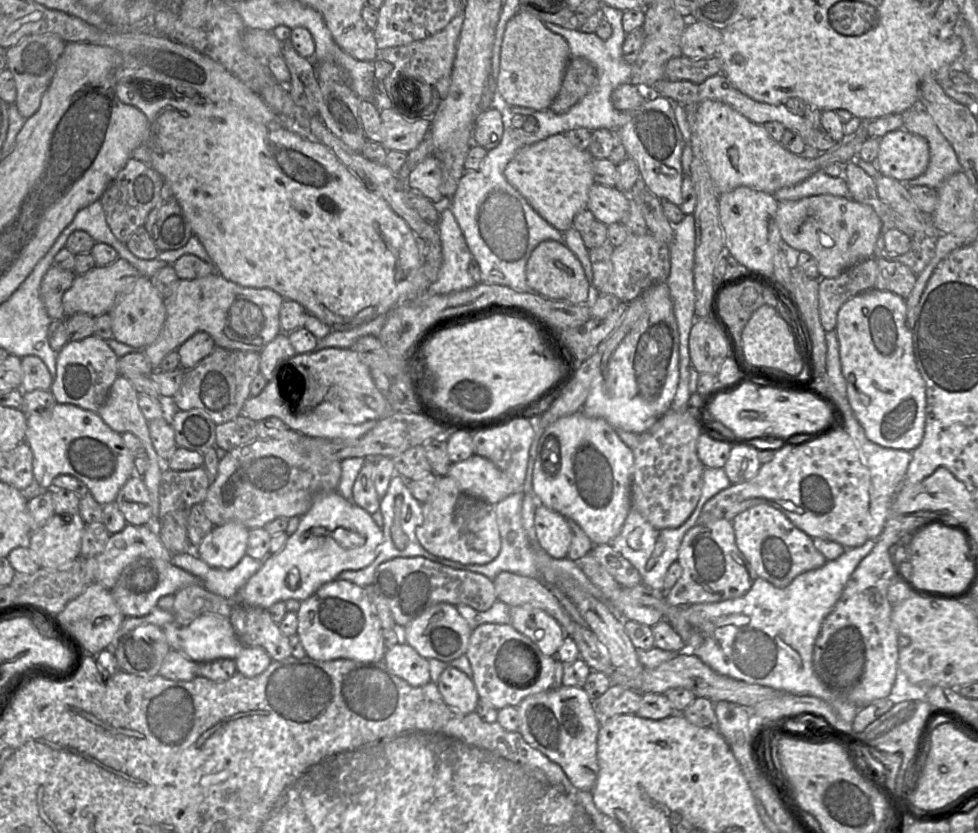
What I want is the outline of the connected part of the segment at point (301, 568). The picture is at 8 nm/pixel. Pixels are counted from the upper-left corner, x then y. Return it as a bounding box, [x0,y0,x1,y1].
[233,491,383,609]

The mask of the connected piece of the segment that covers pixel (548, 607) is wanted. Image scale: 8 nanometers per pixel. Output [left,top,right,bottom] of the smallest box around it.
[493,571,574,635]

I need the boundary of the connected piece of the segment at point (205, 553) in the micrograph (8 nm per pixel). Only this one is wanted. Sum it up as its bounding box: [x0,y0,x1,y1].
[194,521,249,568]

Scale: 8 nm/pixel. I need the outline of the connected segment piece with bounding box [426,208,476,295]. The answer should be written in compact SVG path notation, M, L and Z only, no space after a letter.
M449 208L442 210L437 222L437 231L443 261L437 280L428 287L426 295L448 294L474 287L476 282L469 273L469 263L473 256Z

